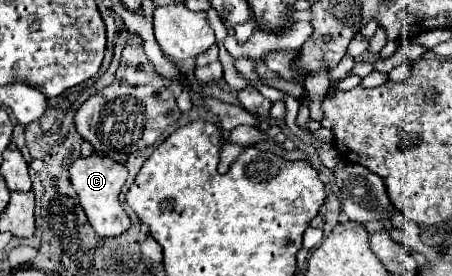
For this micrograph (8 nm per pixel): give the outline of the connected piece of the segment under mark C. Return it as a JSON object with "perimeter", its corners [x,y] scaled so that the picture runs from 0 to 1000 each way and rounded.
{"perimeter":[[[217,562],[177,569],[155,598],[155,656],[173,699],[177,743],[199,815],[221,859],[261,859],[288,830],[288,786],[279,779],[279,764],[265,750],[265,728],[261,728],[261,707],[279,641],[283,641],[279,605],[239,569],[217,569]]]}

